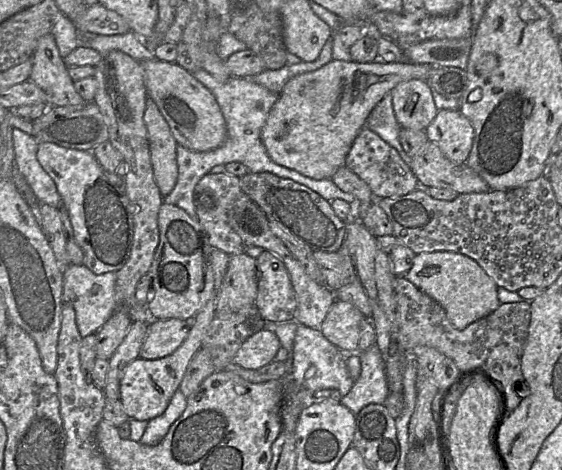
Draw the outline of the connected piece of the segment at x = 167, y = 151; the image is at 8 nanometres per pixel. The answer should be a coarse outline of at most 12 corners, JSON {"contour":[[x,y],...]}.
{"contour":[[147,97],[147,129],[154,179],[162,197],[178,178],[177,142]]}

